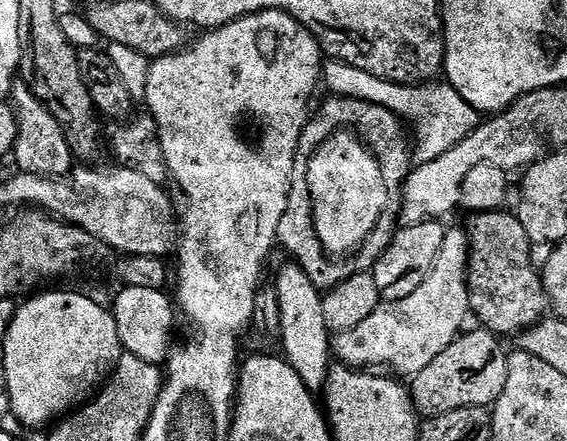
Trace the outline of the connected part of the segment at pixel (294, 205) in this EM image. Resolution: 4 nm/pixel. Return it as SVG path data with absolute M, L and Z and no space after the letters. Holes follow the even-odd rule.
M334 95L328 96L328 101L320 107L319 110L314 110L313 116L308 120L307 125L303 128L303 134L301 139L298 140L297 155L294 156L294 174L291 176L290 193L287 196L285 214L281 215L281 222L277 227L276 242L278 246L282 247L292 256L290 257L297 265L301 266L307 275L309 275L310 281L320 291L330 291L340 285L341 282L349 280L355 274L370 272L378 257L383 254L387 249L389 243L395 237L395 234L399 229L399 213L402 200L402 189L404 182L407 181L408 175L413 168L413 145L409 140L408 130L405 128L405 122L400 119L393 111L389 111L385 107L381 107L377 103L365 103L365 99L349 99L348 97L337 97ZM350 127L358 133L360 138L365 140L367 147L372 151L378 164L383 177L383 183L386 185L386 199L388 205L383 208L382 218L378 220L374 228L369 233L367 239L357 251L348 254L344 257L339 257L331 260L325 257L322 244L315 241L315 229L313 225L312 215L312 199L307 185L306 173L308 171L308 165L315 152L320 148L323 142L327 141L336 132L346 130Z

